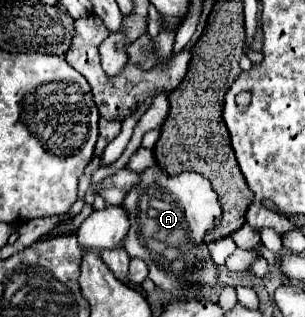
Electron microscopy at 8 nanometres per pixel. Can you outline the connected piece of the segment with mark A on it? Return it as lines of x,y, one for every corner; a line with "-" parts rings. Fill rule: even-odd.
157,166
147,168
145,176
123,200
129,208
131,230
125,238
125,250
131,258
141,258
149,266
149,278
173,300
201,298
197,286
219,286
217,264
211,260
205,234
209,234
223,216
223,208
211,182
197,172
165,176

